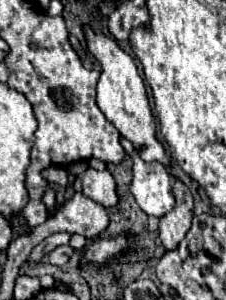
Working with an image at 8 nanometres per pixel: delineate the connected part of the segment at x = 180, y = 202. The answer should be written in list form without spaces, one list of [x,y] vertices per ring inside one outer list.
[[[173,179],[173,195],[175,195],[175,207],[161,219],[159,225],[159,239],[165,251],[177,249],[179,241],[191,229],[191,219],[193,219],[191,191],[179,179]]]

